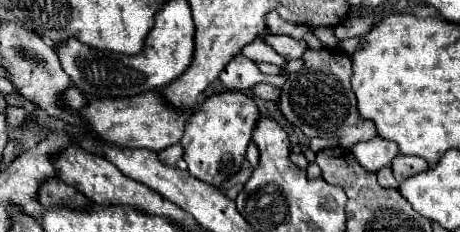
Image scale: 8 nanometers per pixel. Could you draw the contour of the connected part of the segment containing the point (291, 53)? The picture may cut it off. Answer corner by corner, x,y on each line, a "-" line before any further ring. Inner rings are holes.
266,33
264,35
264,43
268,43
278,55
282,55
284,59
300,59
302,53
308,49
306,41
302,39
294,39
290,35
274,35
274,33

